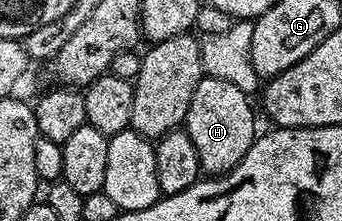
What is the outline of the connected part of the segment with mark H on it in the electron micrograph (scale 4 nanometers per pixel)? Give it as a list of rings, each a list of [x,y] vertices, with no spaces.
[[[203,75],[196,86],[192,103],[188,106],[184,130],[188,138],[192,138],[192,146],[196,146],[202,172],[207,177],[225,176],[231,172],[254,144],[254,108],[250,100],[248,93],[224,78]]]

